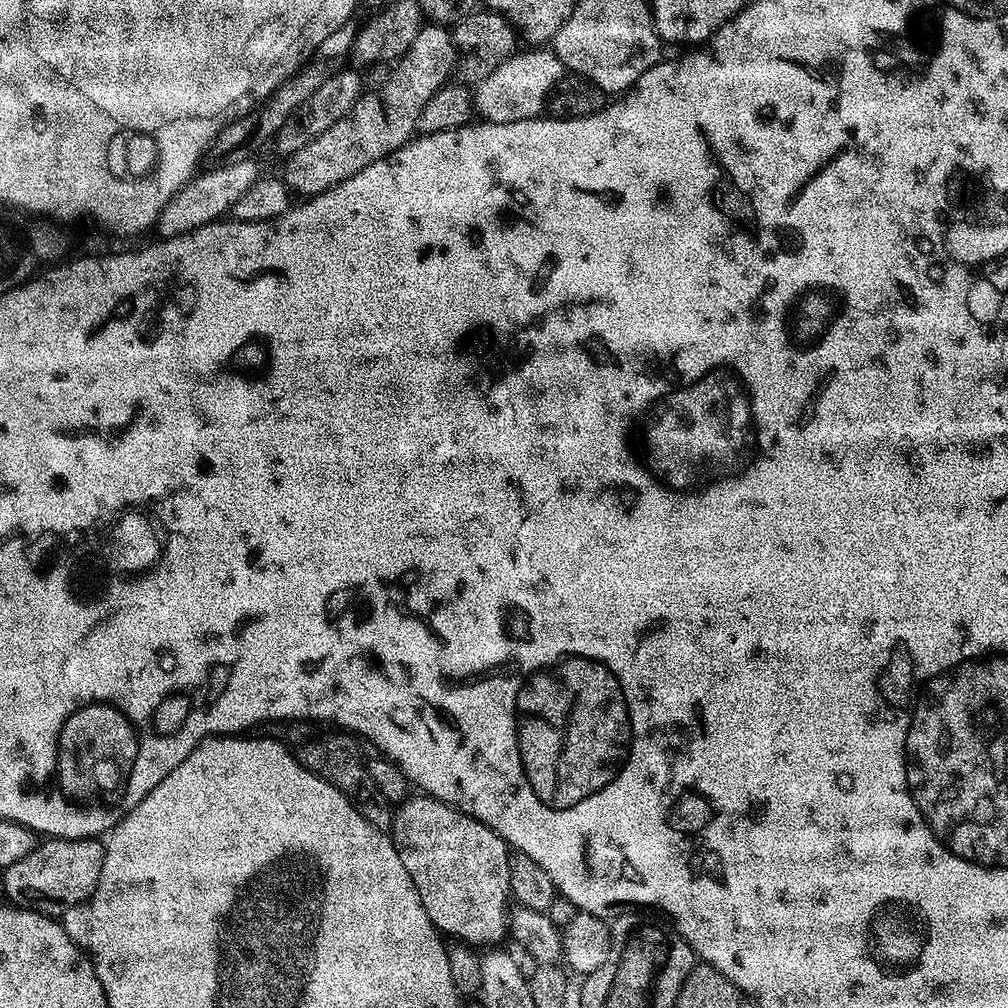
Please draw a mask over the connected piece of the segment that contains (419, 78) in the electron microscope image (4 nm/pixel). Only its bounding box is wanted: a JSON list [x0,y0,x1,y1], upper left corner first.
[286,22,458,198]

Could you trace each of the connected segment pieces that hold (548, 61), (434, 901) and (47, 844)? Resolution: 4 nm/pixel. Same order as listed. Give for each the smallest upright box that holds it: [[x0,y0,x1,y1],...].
[[474,50,566,124],[390,794,510,946],[3,839,104,918]]

